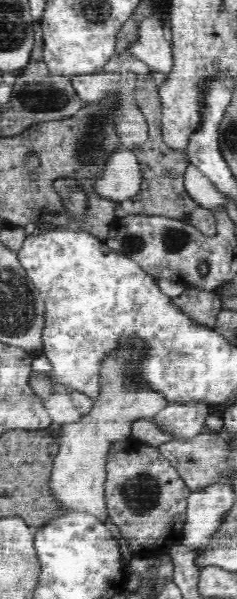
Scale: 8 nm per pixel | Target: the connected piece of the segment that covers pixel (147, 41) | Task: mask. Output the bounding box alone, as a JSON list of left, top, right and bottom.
[129,16,173,74]

